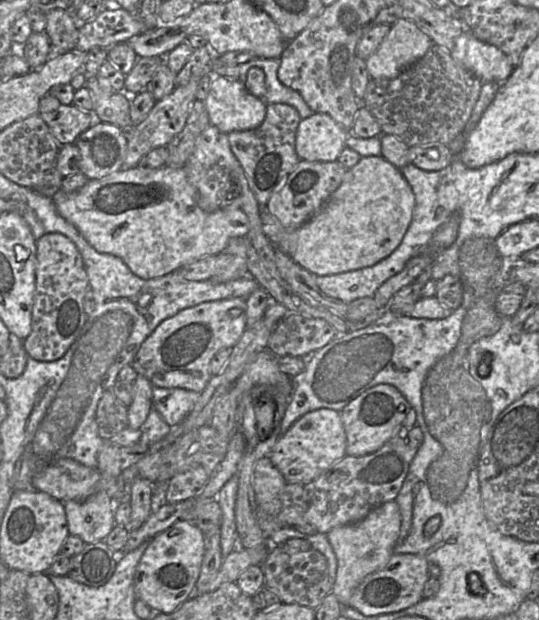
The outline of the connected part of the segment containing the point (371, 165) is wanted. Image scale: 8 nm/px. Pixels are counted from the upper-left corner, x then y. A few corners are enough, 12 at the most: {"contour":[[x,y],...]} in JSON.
{"contour":[[361,157],[297,229],[264,233],[316,276],[372,266],[415,206],[399,168]]}

